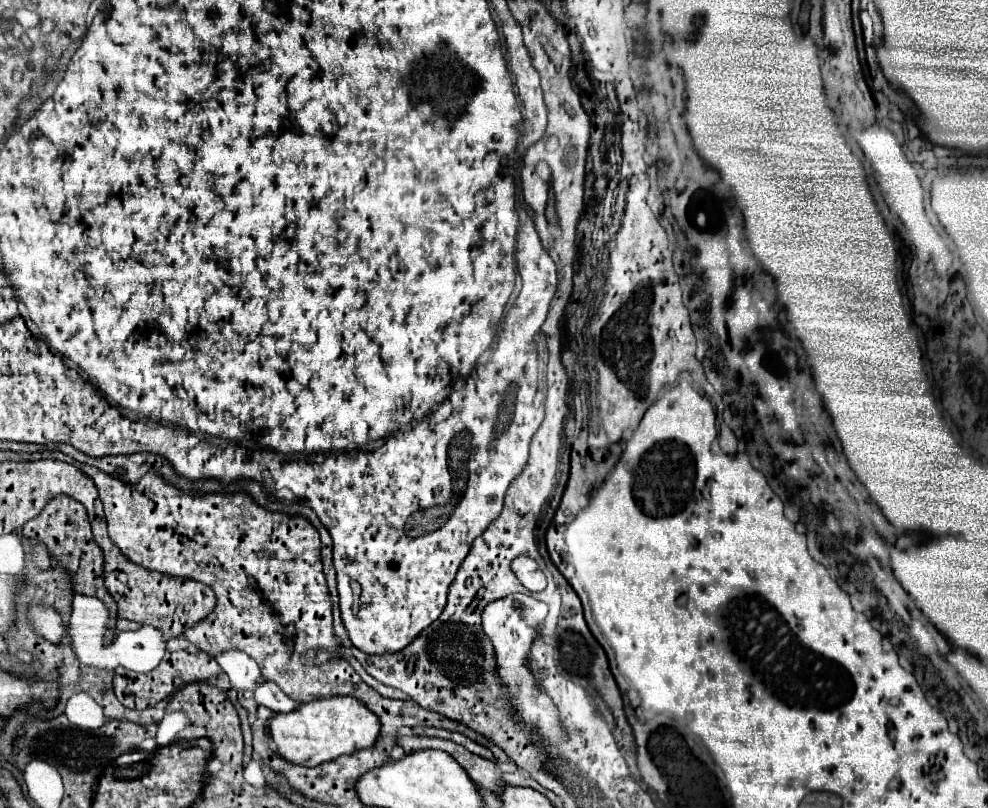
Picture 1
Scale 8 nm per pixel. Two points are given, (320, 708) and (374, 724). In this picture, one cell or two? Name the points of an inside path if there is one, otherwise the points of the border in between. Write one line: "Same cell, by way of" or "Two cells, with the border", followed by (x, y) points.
Same cell, by way of (349, 714)

